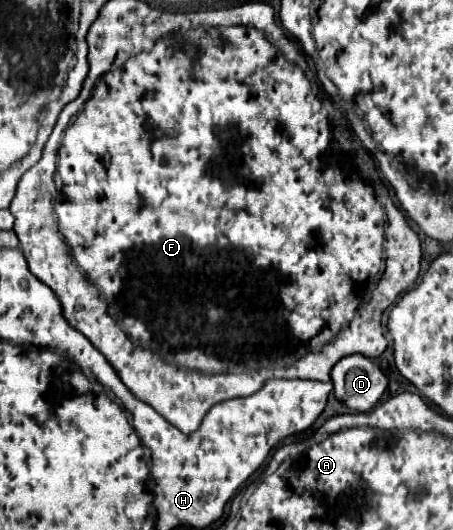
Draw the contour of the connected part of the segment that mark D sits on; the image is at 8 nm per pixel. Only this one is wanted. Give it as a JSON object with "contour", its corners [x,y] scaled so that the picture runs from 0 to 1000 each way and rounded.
{"contour":[[[759,674],[728,704],[737,749],[777,775],[817,775],[857,730],[843,696],[812,674]]]}

